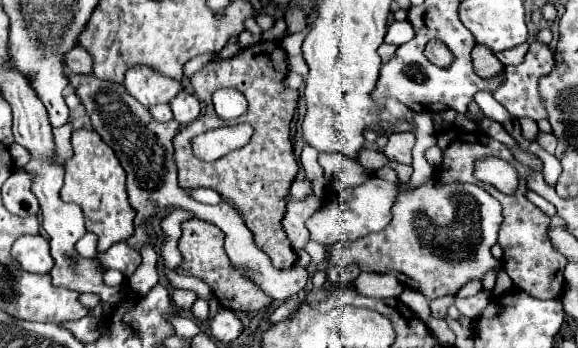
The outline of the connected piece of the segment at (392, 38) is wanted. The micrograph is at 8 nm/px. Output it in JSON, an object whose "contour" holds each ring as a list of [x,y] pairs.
{"contour":[[[404,20],[404,22],[392,22],[388,26],[388,32],[386,32],[386,42],[390,44],[404,44],[408,40],[414,38],[414,30],[410,28],[410,24]]]}

